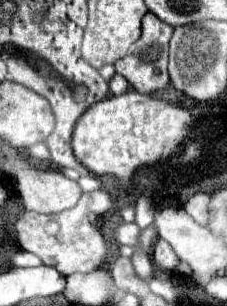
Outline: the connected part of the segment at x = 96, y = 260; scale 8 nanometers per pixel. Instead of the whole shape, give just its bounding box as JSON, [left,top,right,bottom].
[16,204,108,276]

